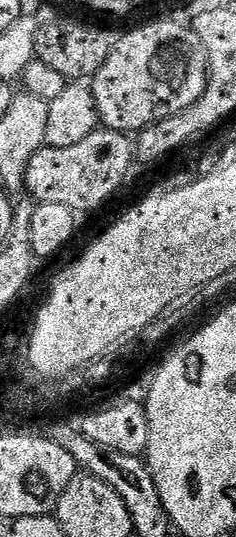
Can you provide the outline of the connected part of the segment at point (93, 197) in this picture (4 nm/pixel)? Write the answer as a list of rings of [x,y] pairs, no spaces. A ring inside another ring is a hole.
[[[97,128],[69,148],[44,146],[30,158],[24,187],[40,201],[67,205],[76,213],[89,212],[104,204],[124,182],[134,163],[132,139],[118,130]]]

